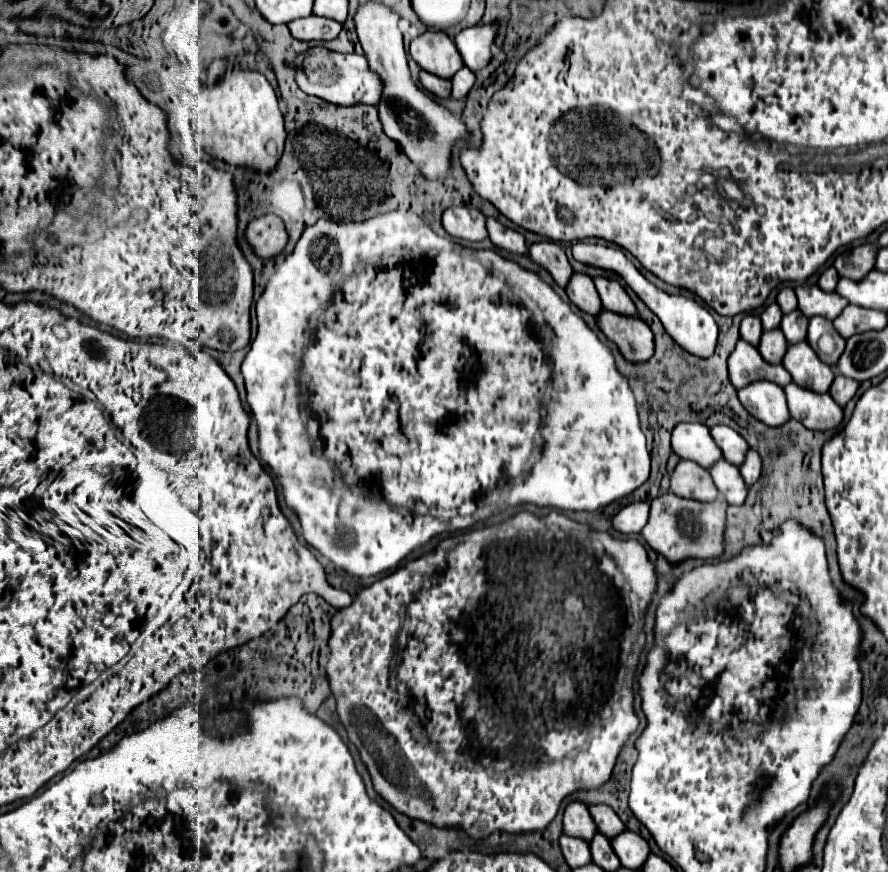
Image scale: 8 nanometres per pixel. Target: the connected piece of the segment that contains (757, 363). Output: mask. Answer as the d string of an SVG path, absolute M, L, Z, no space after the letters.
M739 340L729 356L729 380L739 390L757 380L771 380L779 386L785 386L791 382L791 376L781 364L767 364L755 346Z

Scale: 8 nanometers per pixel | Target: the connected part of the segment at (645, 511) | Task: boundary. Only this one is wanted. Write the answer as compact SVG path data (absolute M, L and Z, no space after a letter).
M633 502L629 506L625 506L615 518L613 518L613 526L615 530L623 532L623 534L637 534L643 530L643 526L647 524L649 518L649 502Z

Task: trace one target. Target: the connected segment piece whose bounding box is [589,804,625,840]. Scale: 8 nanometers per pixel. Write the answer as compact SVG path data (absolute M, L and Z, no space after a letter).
M603 804L601 806L591 806L589 808L599 832L603 836L607 836L609 840L613 840L615 836L619 836L621 832L625 832L625 824L619 820L619 816L611 810L611 808L605 808Z

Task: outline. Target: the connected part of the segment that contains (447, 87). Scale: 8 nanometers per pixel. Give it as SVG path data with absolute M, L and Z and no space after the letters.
M425 70L419 72L419 78L421 78L421 84L427 92L435 94L437 98L449 98L451 96L451 80L443 80L443 78L437 78L435 74L429 74Z

